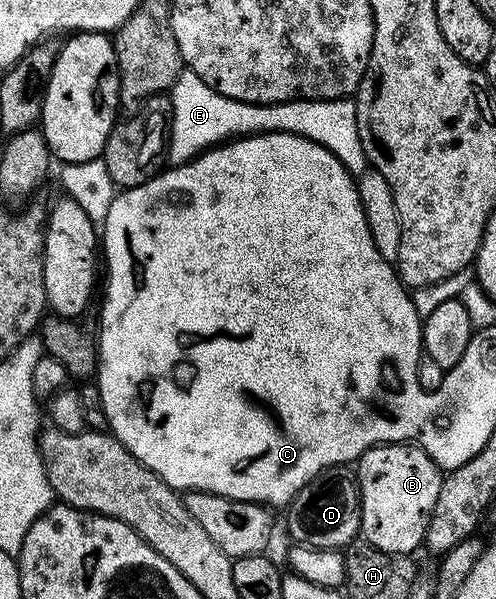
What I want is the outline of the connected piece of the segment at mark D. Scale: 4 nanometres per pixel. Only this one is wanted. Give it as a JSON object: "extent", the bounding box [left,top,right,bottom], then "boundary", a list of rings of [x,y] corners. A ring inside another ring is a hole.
{"extent":[284,466,362,549],"boundary":[[[346,466],[322,469],[295,494],[284,515],[294,544],[307,544],[309,548],[345,549],[355,543],[362,527],[362,495],[357,475]]]}

